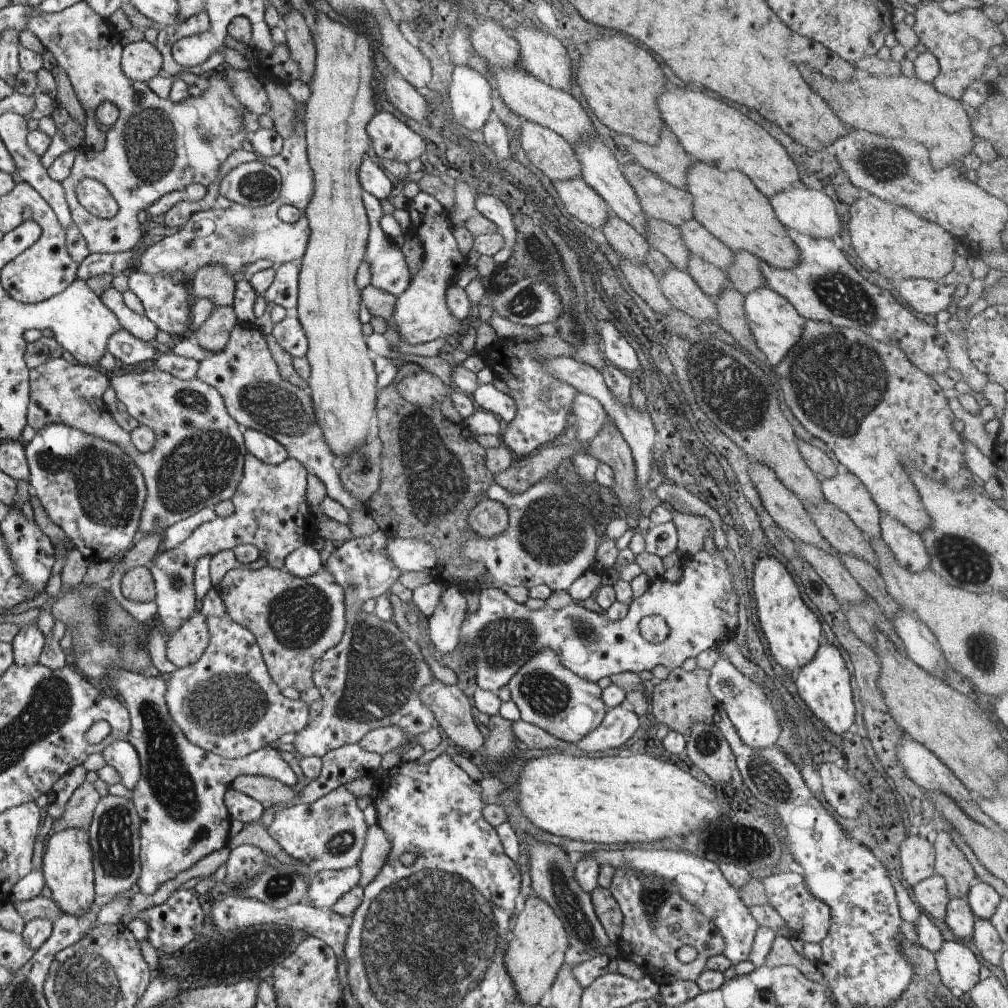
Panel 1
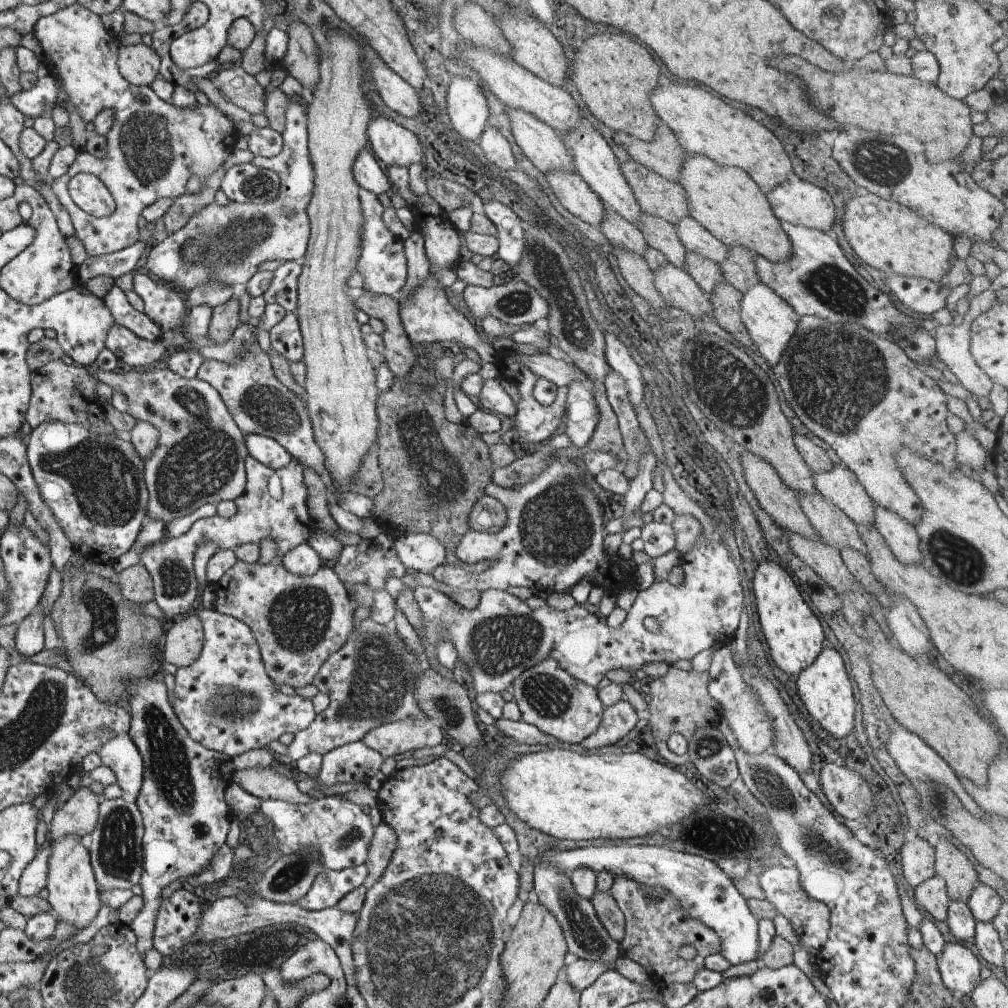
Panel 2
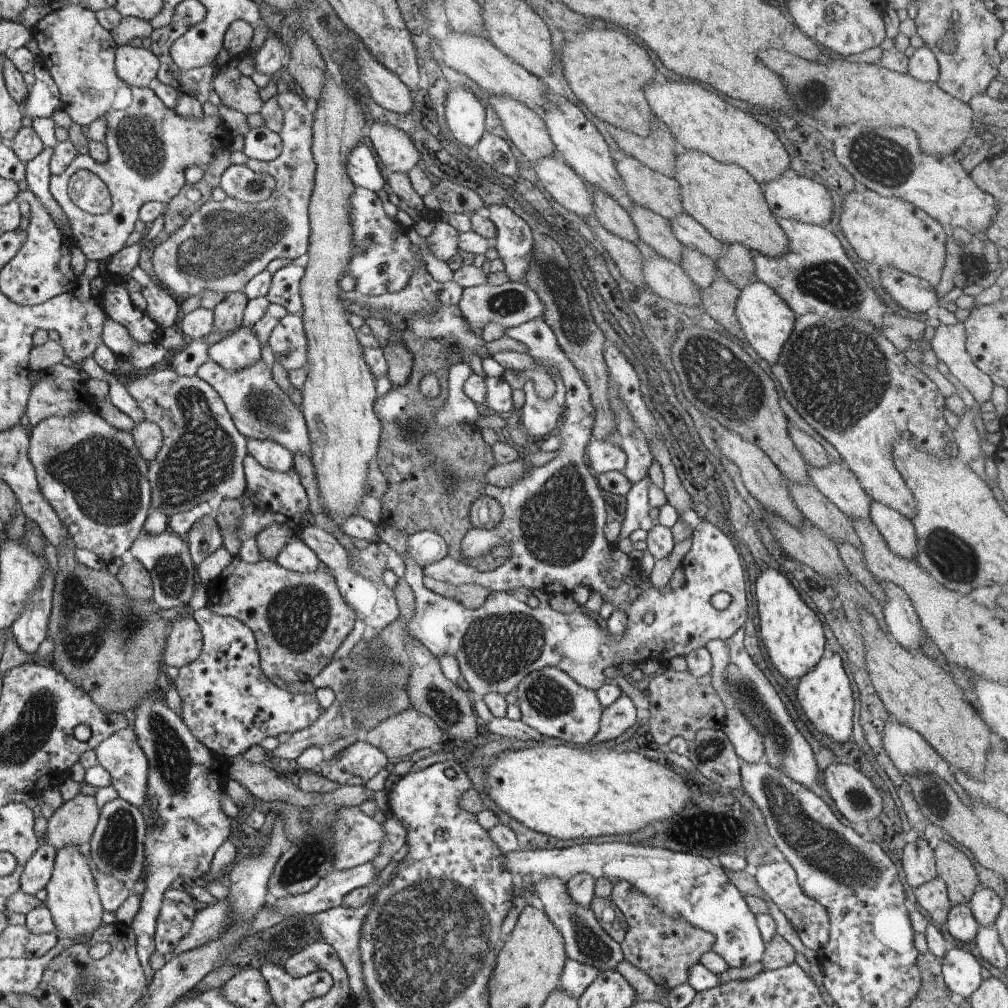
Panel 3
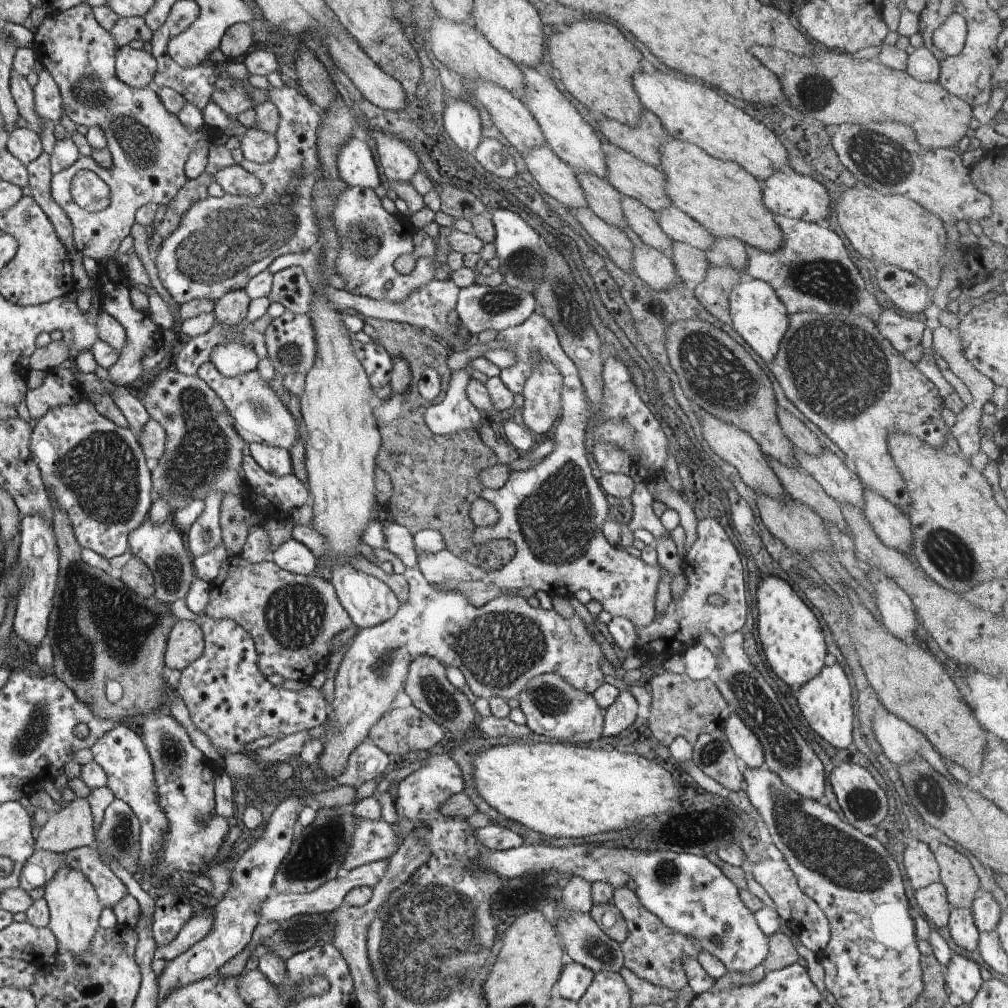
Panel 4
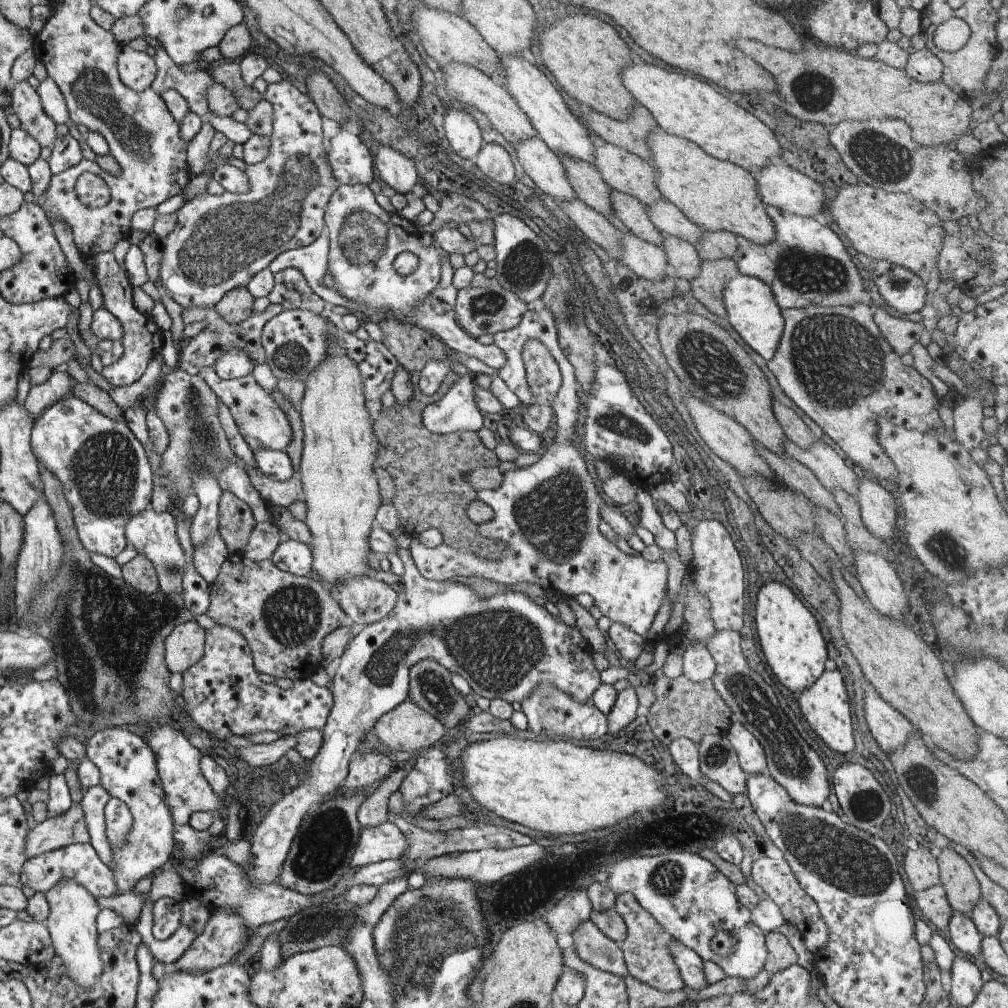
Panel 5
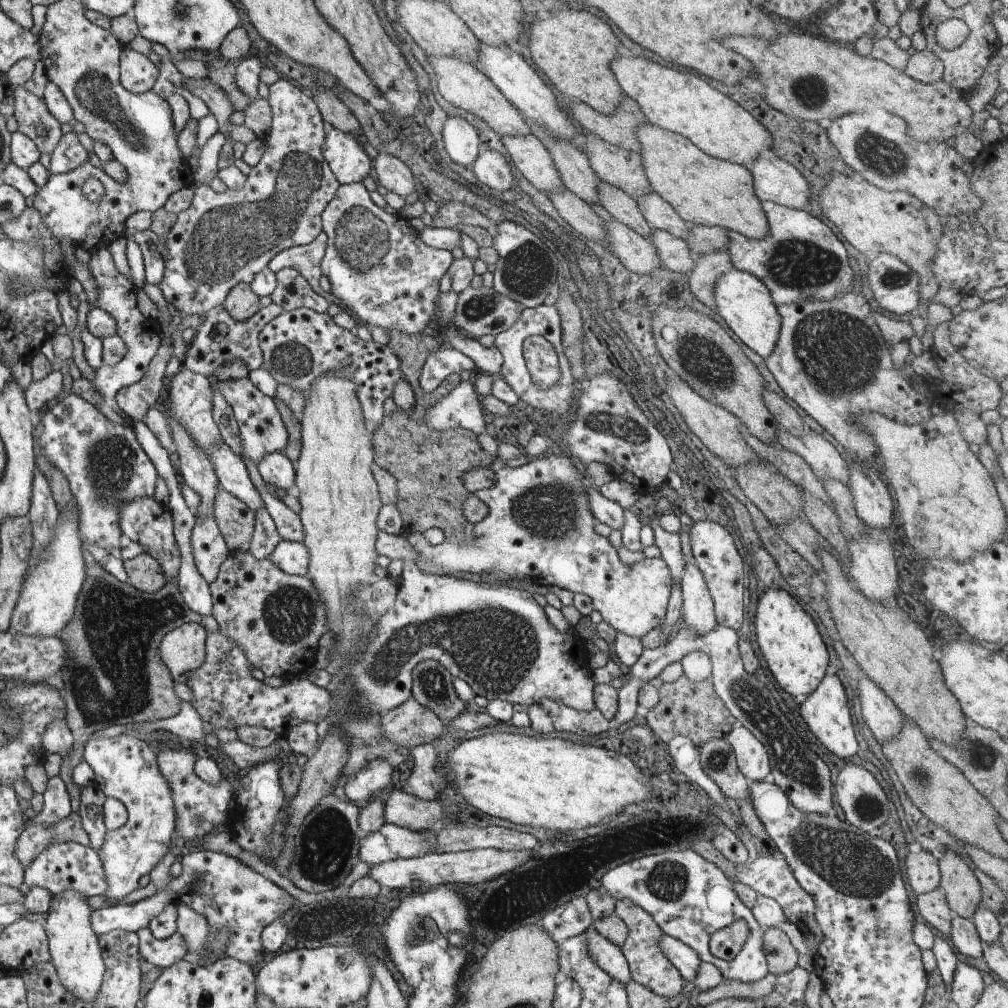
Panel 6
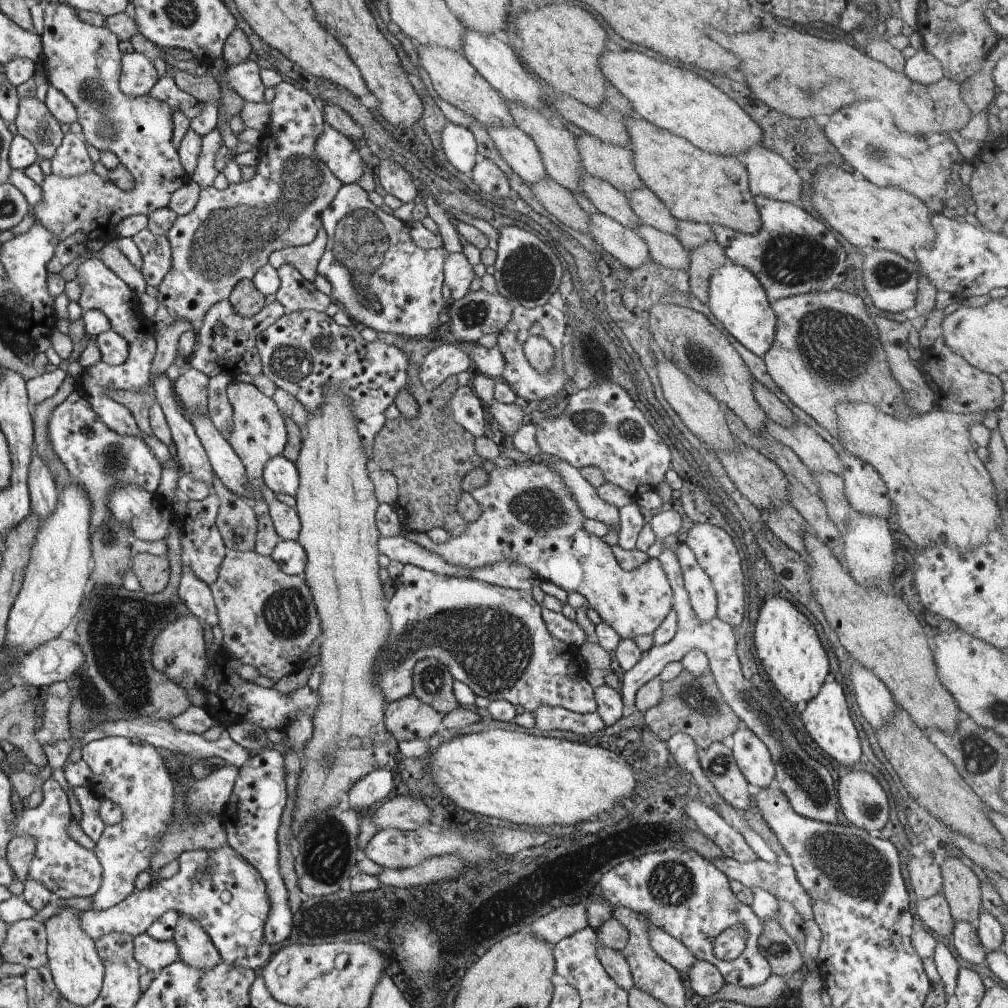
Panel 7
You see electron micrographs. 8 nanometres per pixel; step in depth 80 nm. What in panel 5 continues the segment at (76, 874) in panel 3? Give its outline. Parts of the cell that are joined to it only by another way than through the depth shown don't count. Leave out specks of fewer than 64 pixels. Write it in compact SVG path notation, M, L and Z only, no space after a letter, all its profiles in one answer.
M66 877L46 891L46 896L50 903L50 916L44 924L48 927L56 956L61 958L68 974L80 986L96 986L103 971L98 944L100 931L97 928L97 916L101 912L98 898L77 880Z

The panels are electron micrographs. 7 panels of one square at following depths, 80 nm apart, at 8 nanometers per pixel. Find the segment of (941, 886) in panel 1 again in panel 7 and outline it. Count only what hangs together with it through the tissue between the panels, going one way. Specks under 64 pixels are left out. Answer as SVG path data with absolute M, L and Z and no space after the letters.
M942 892L930 898L918 899L916 912L927 931L951 938L955 921Z

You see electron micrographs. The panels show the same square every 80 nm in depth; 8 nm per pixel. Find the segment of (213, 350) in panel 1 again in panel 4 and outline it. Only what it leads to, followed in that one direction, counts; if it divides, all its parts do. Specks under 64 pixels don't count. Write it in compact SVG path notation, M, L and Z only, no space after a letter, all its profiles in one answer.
M238 289L236 292L228 292L228 294L219 298L215 302L212 312L216 323L232 328L242 323L246 316L250 300L249 293L244 289Z

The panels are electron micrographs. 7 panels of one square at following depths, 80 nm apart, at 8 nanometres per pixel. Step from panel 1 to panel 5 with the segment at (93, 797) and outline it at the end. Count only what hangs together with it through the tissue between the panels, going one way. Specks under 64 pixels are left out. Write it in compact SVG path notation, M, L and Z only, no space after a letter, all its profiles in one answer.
M81 803L72 806L62 814L47 818L28 831L25 840L27 858L80 843L86 848L90 844L89 830Z

